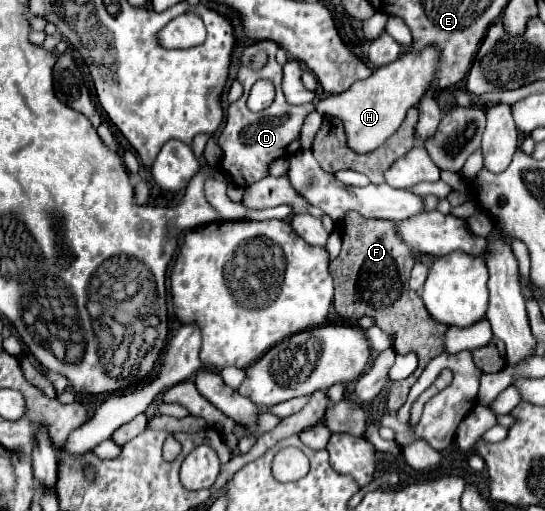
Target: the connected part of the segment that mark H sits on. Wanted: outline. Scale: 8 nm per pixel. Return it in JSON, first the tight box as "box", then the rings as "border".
{"box":[316,47,440,153],"border":[[[424,47],[422,51],[406,51],[394,63],[374,69],[370,79],[356,81],[342,95],[326,95],[318,101],[316,111],[322,115],[336,115],[344,121],[348,145],[358,153],[368,153],[380,147],[390,135],[396,133],[410,107],[416,107],[426,91],[434,85],[440,63],[438,47]]]}

